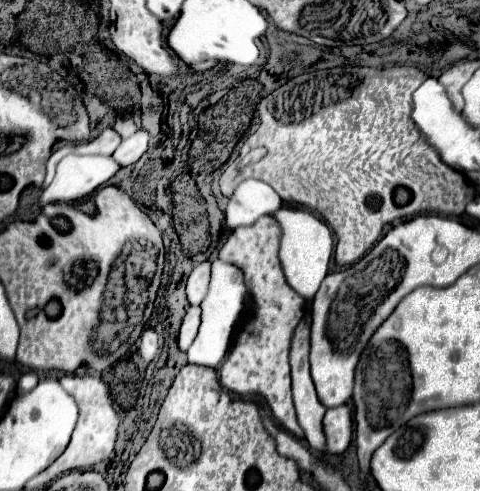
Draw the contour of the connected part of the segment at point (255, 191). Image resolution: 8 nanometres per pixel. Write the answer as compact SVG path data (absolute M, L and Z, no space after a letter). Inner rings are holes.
M244 180L230 196L226 208L226 226L230 230L254 224L260 216L272 214L282 206L282 198L262 180Z

